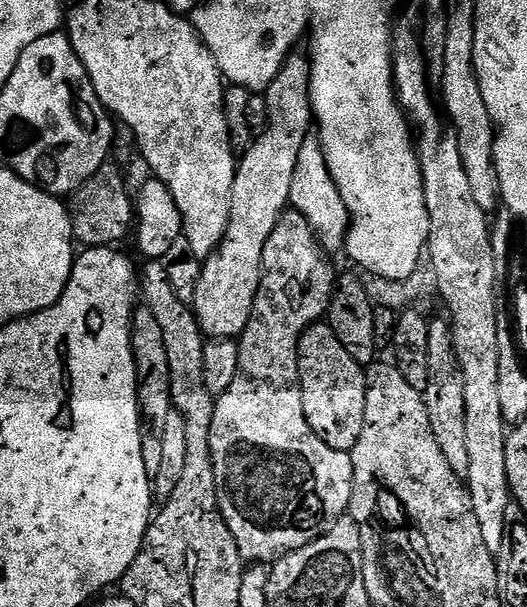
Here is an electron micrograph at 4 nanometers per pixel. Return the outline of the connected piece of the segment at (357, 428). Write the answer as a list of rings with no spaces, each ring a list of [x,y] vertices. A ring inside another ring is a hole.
[[[327,321],[311,323],[301,334],[296,343],[296,381],[302,396],[302,412],[310,424],[310,428],[323,442],[330,444],[330,448],[351,452],[362,432],[362,420],[366,412],[365,377],[366,374],[361,363],[353,360],[350,352],[346,352],[346,348],[342,348],[338,336],[334,336]]]

